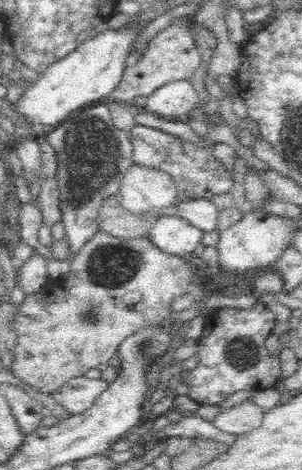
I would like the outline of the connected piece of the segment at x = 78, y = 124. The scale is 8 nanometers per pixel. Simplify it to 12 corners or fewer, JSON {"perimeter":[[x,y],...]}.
{"perimeter":[[103,102],[42,138],[72,258],[135,164]]}

